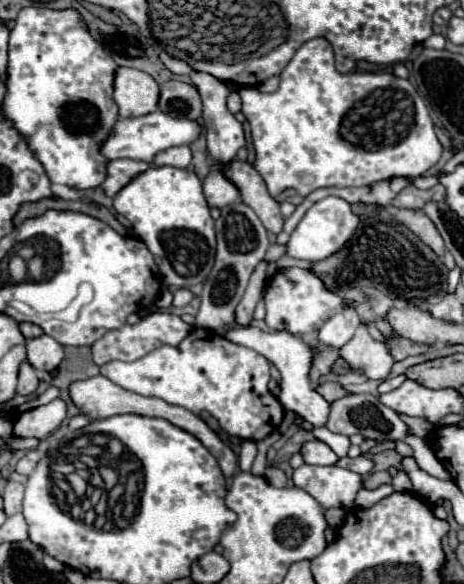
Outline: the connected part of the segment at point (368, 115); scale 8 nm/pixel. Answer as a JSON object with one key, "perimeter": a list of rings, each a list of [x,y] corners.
{"perimeter":[[[314,38],[308,40],[306,44],[302,44],[298,48],[298,52],[294,54],[294,58],[288,62],[288,66],[280,72],[280,86],[276,92],[272,94],[262,94],[256,88],[246,88],[240,90],[242,96],[242,114],[246,116],[246,120],[252,126],[252,142],[254,142],[254,150],[256,150],[256,172],[264,178],[268,190],[272,196],[278,196],[280,192],[284,192],[286,188],[294,188],[298,190],[300,196],[308,196],[310,192],[318,190],[318,188],[344,188],[344,186],[370,186],[376,184],[380,180],[388,180],[388,178],[396,178],[396,176],[406,176],[406,178],[416,178],[422,176],[428,168],[432,168],[438,158],[444,152],[444,146],[438,142],[436,132],[434,132],[434,124],[430,118],[430,112],[424,104],[424,100],[420,98],[418,90],[404,78],[398,78],[390,72],[354,72],[354,74],[340,74],[334,68],[334,56],[332,56],[332,48],[324,38]]]}

